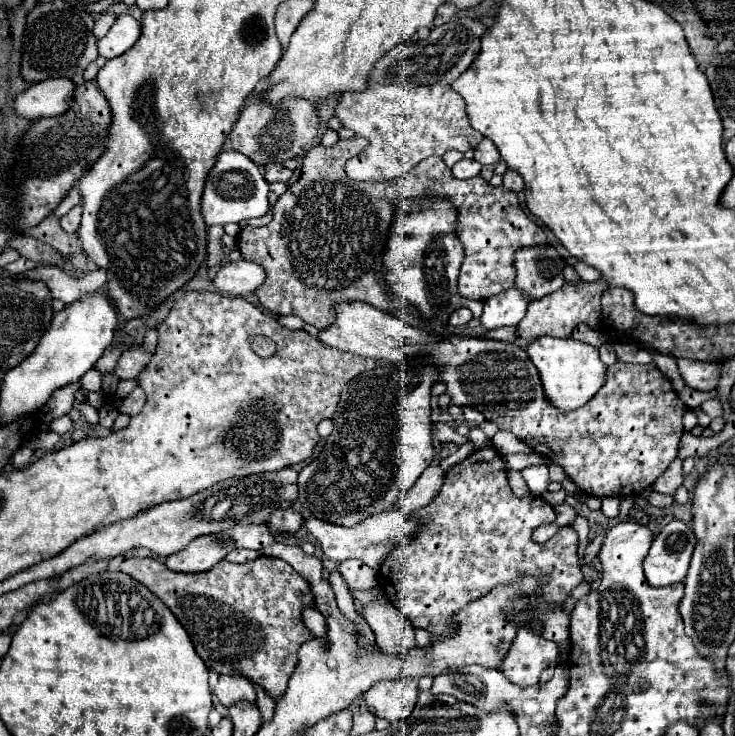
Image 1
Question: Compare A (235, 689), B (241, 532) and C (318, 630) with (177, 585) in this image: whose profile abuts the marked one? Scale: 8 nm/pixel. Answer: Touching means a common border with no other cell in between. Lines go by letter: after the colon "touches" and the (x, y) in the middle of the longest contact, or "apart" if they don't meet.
A: touches (239, 675)
B: touches (188, 572)
C: touches (304, 622)

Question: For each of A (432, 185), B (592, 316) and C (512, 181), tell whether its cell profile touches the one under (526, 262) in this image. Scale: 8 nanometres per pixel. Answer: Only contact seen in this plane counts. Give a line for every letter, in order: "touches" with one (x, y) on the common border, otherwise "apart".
A: touches (515, 253)
B: touches (551, 292)
C: apart

